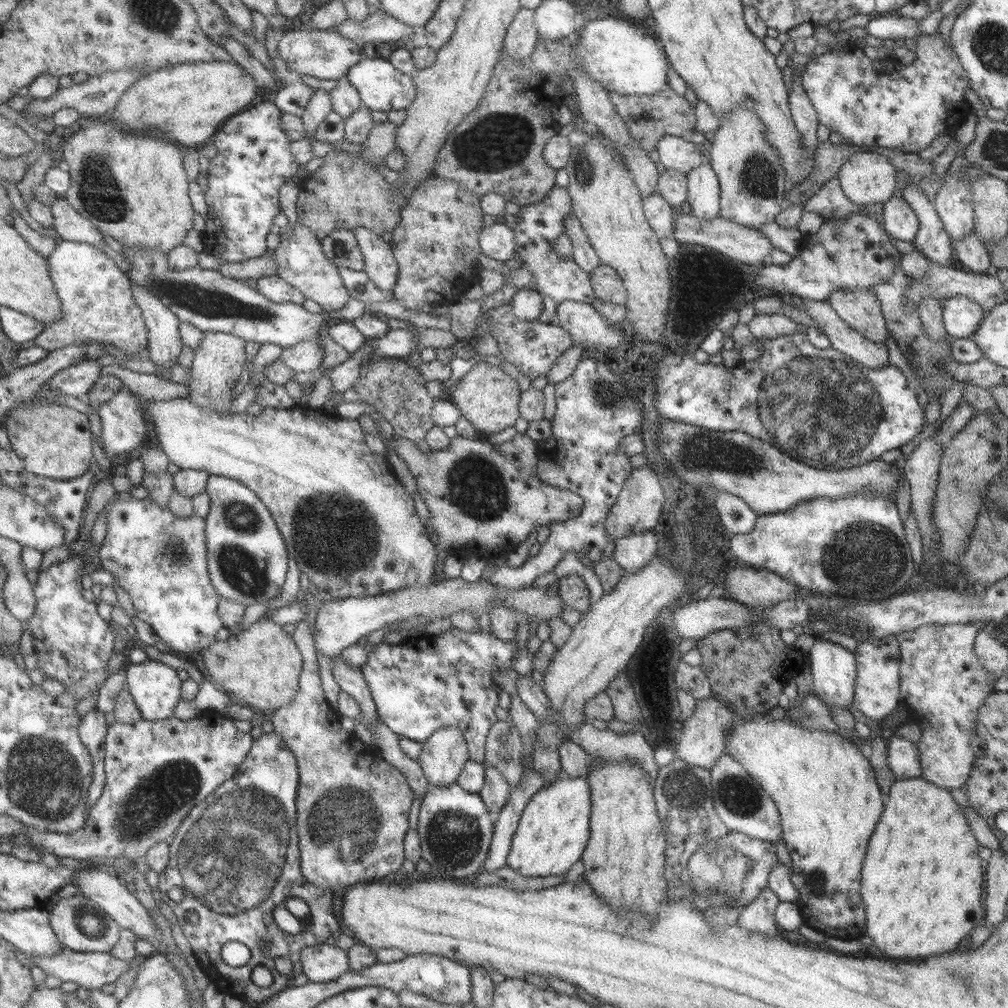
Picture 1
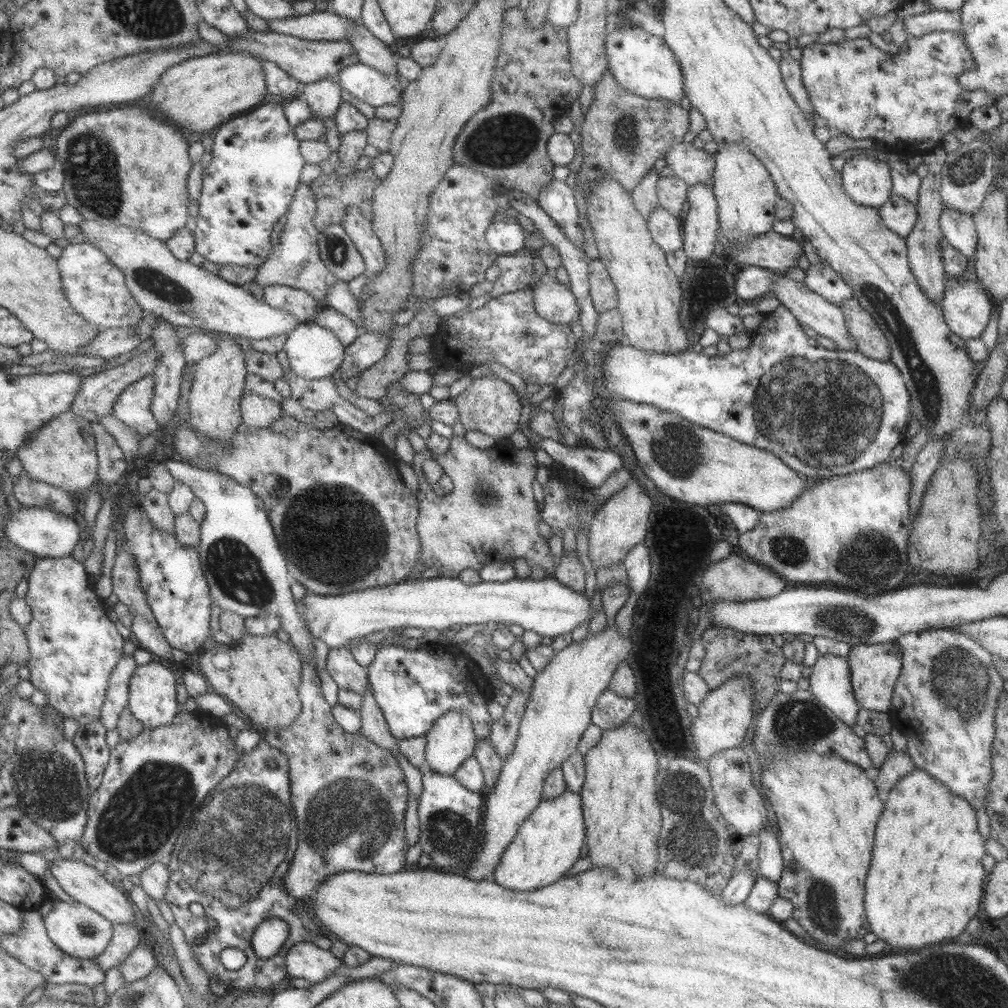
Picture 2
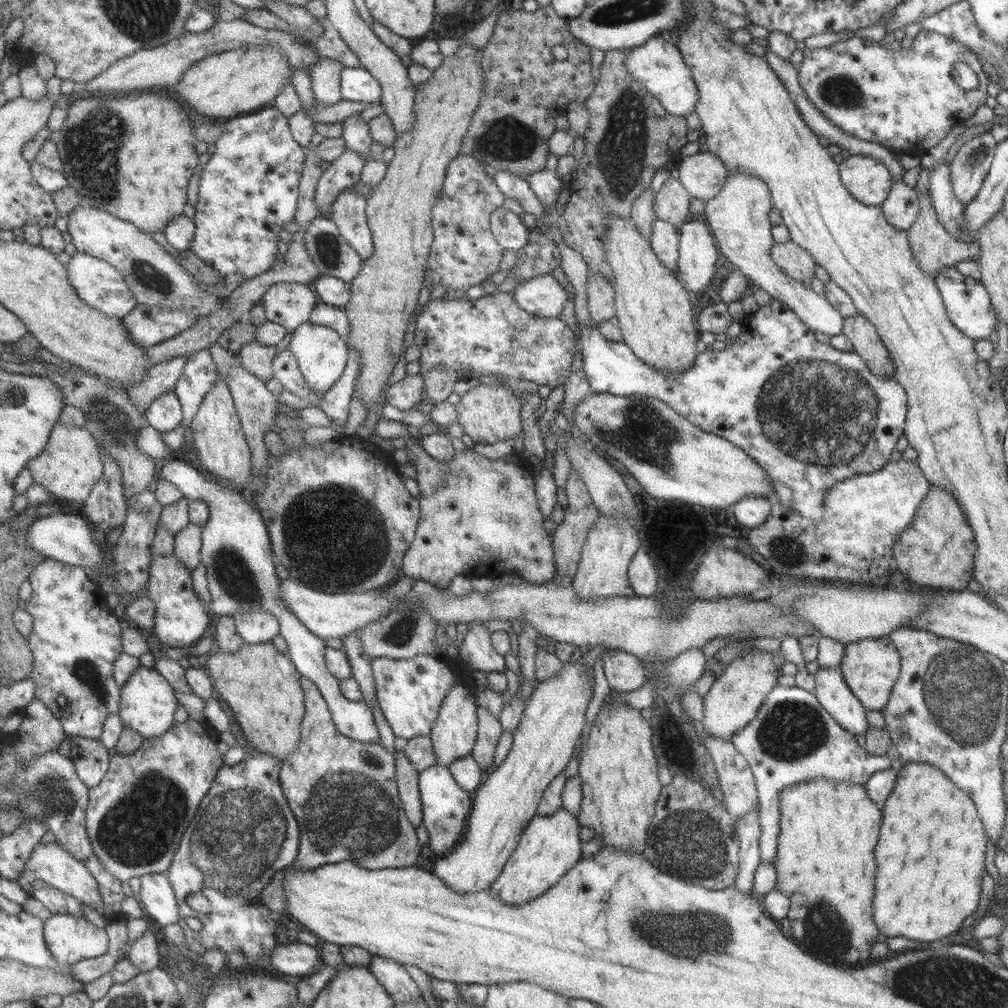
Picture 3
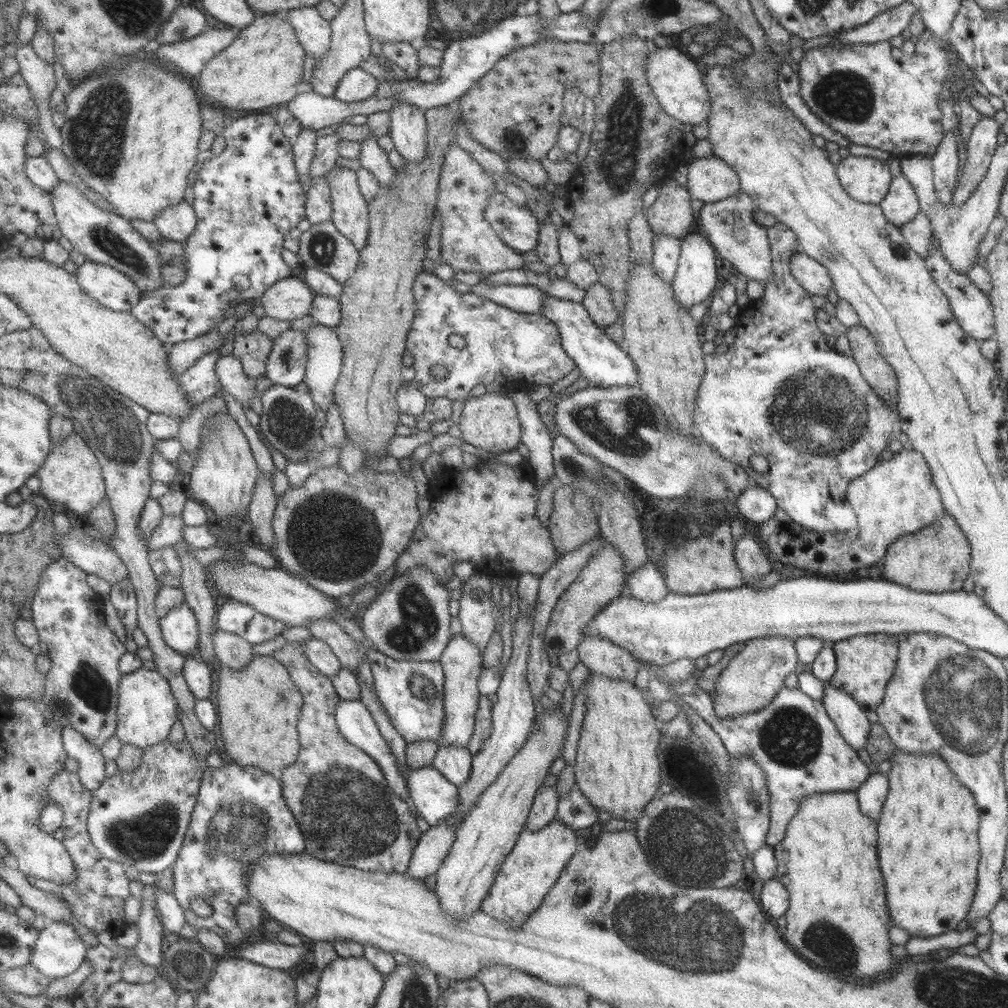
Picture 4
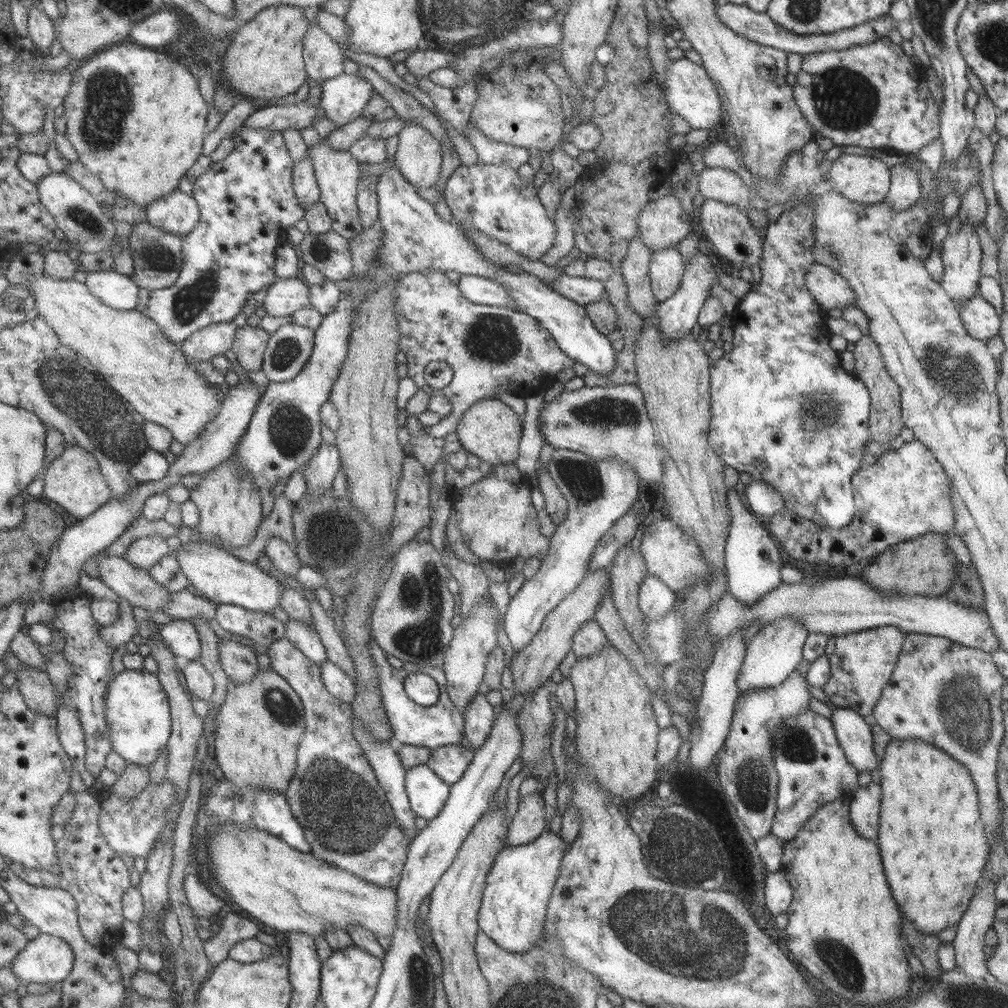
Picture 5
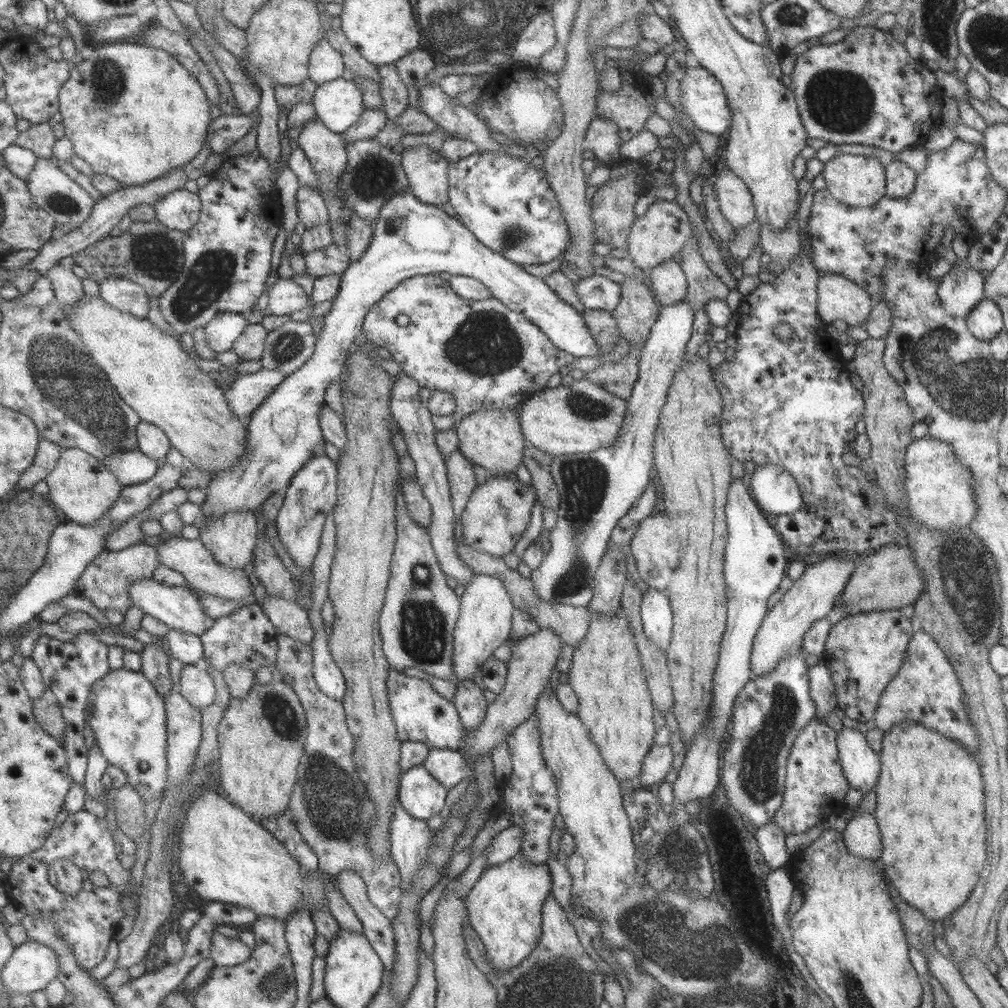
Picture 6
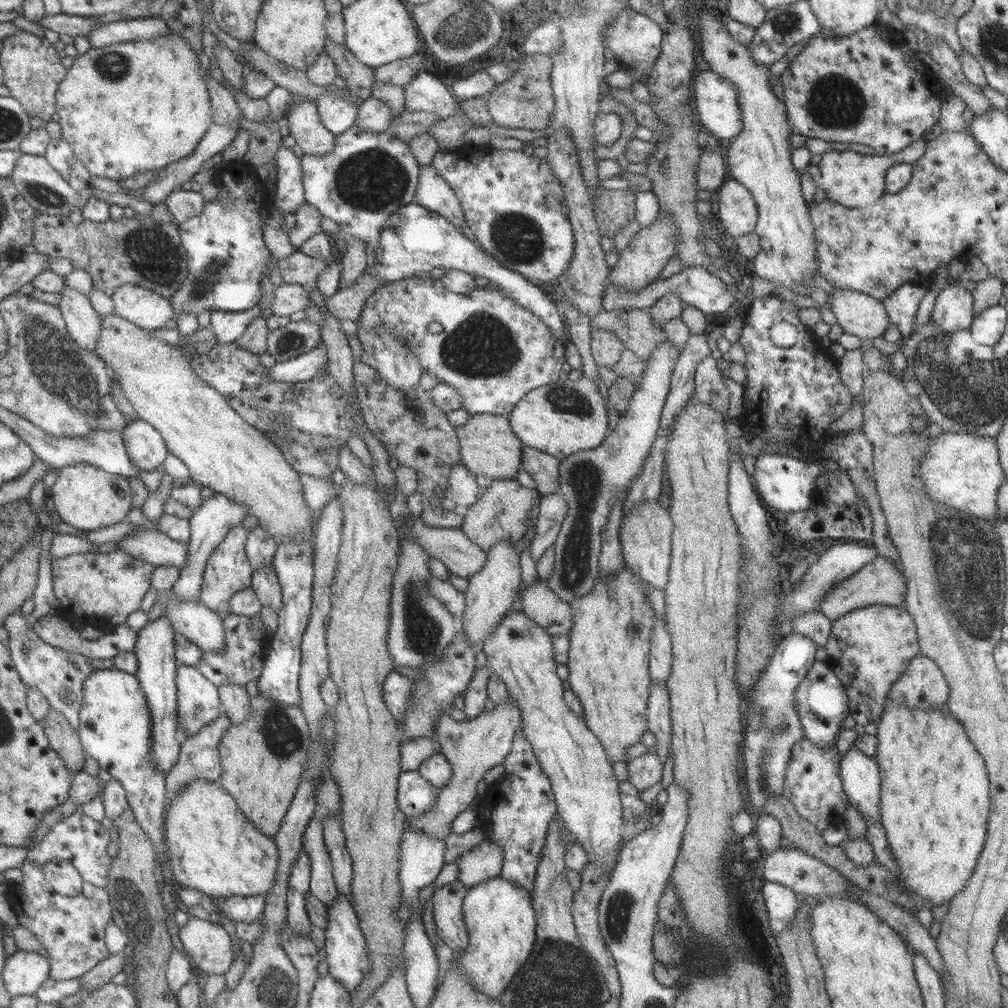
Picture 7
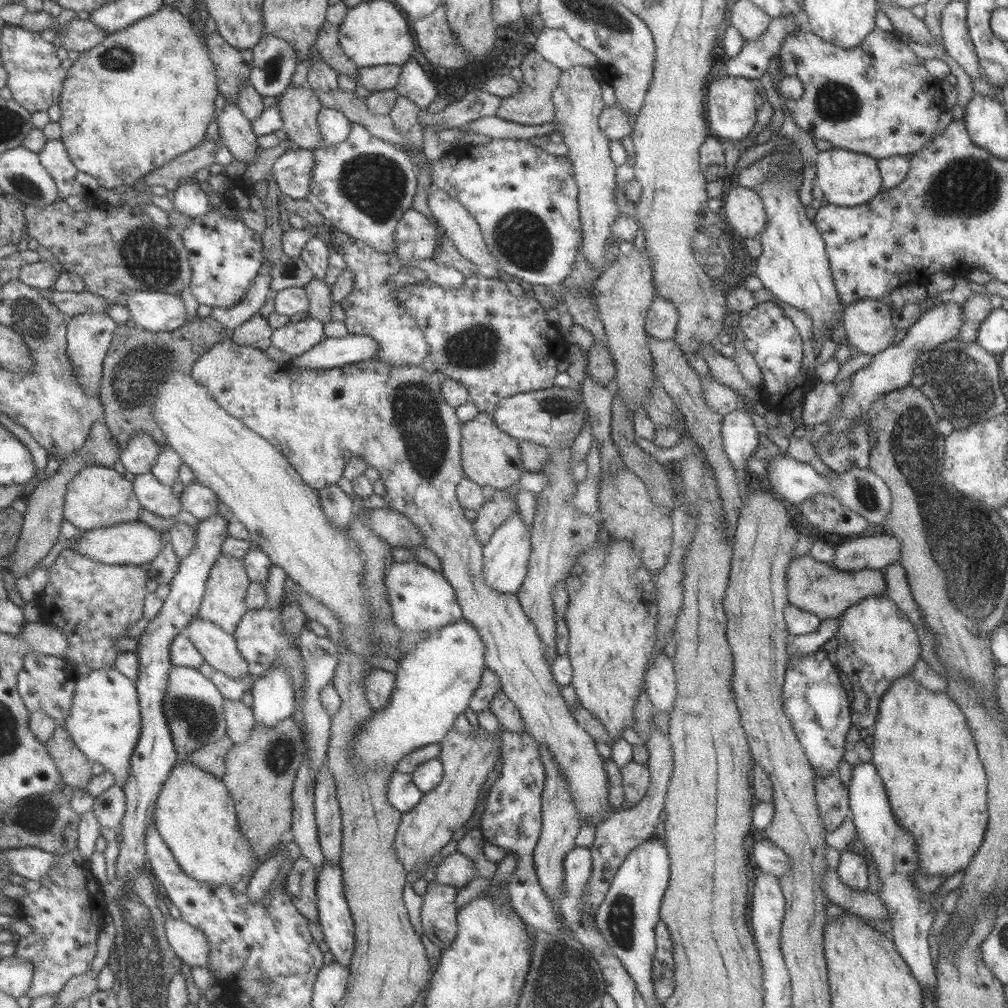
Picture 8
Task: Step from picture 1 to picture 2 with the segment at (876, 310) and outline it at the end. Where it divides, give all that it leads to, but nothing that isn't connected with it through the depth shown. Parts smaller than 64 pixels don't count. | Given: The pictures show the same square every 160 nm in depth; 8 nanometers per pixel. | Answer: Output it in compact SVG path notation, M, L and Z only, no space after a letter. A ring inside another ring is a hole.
M851 296L845 299L839 308L842 310L847 331L855 342L855 350L875 361L890 361L887 340L883 337L883 333L873 318L859 304L859 301Z

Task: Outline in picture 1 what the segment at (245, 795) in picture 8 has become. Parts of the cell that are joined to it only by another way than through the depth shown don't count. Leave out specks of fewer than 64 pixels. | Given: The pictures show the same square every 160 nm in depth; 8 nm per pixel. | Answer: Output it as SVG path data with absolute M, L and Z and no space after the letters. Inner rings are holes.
M259 618L247 629L243 629L236 635L229 635L225 641L216 639L201 652L201 660L207 669L207 674L221 684L225 693L233 697L241 704L264 714L273 712L286 704L289 704L298 689L298 676L302 669L302 656L299 649L295 646L291 635L281 629L281 625L269 621L269 619Z

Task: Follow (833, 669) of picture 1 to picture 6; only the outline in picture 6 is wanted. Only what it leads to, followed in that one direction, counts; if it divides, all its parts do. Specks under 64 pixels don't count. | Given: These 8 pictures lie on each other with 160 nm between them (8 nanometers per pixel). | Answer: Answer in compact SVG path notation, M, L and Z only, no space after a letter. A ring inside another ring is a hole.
M843 727L837 733L836 747L848 788L855 788L864 794L875 789L880 773L880 756L869 748L863 729Z

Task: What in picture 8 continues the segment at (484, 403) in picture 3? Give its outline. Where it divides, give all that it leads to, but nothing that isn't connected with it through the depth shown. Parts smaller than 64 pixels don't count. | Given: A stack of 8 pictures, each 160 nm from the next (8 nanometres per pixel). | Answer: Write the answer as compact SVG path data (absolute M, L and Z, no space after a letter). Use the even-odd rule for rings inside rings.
M479 412L473 420L462 423L460 430L460 461L464 477L483 487L485 485L496 490L506 490L517 485L519 477L525 471L520 459L518 441L501 432L489 414Z

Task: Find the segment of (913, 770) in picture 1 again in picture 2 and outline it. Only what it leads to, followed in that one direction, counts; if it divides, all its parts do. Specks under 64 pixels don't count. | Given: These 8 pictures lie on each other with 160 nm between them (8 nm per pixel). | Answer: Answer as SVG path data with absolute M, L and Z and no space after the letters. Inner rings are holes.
M890 749L881 766L878 766L877 778L872 783L877 790L890 791L900 778L903 778L913 769L915 769L915 766L907 753L897 753Z

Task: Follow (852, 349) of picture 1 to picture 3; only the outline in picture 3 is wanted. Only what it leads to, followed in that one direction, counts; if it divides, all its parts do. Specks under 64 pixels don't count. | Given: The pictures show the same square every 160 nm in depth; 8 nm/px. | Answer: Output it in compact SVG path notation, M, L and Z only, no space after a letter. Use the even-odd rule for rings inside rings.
M738 172L729 174L723 188L708 201L704 202L702 214L708 230L713 235L719 252L743 275L751 284L761 288L773 299L784 302L800 319L805 326L814 333L820 332L829 337L842 334L844 318L832 304L821 295L807 289L799 281L787 276L772 261L770 250L771 223L768 212L772 209L769 189L754 174Z

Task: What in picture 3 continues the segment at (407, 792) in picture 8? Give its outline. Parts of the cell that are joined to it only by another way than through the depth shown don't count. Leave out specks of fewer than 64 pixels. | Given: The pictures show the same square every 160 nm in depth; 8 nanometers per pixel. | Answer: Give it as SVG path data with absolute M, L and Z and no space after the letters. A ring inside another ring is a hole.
M433 765L418 772L418 789L421 805L421 824L429 836L429 849L435 855L449 854L463 840L467 830L467 818L471 807L472 794L457 786L453 775L445 765Z

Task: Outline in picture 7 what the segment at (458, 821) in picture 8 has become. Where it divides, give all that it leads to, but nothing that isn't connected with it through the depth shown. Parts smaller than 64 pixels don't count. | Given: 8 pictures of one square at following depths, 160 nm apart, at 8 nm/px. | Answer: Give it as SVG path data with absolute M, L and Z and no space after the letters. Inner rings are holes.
M510 696L505 704L494 706L491 711L483 711L472 719L455 721L449 717L447 711L442 710L436 724L434 739L439 743L440 753L449 763L450 777L439 789L433 806L423 814L408 817L405 824L415 831L423 831L427 836L444 842L452 832L453 819L469 806L469 802L476 795L477 782L483 778L487 770L495 764L502 763L509 754L514 732L520 730L520 724L520 712Z

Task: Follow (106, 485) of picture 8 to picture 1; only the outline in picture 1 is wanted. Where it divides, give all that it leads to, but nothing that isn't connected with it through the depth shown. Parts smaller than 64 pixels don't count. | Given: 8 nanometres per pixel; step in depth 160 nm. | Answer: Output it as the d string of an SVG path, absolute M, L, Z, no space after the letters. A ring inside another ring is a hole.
M31 403L27 409L15 408L5 419L12 449L24 459L28 472L51 479L69 481L85 477L95 464L92 422L89 415L58 403Z

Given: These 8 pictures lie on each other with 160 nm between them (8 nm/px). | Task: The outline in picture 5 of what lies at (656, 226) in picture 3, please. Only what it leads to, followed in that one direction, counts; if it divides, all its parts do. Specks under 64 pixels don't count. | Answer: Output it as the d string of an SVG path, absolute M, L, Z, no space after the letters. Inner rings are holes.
M674 246L651 253L648 277L657 304L669 298L677 290L685 267L681 255Z

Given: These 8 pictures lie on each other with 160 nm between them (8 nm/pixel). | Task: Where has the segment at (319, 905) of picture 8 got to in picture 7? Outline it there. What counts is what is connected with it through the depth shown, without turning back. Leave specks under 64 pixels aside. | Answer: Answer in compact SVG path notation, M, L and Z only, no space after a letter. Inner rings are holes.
M339 893L328 907L326 906L326 927L324 928L325 962L328 966L329 976L336 978L345 988L348 994L360 983L369 968L367 959L367 945L361 934L358 923L359 918L352 909L352 904Z

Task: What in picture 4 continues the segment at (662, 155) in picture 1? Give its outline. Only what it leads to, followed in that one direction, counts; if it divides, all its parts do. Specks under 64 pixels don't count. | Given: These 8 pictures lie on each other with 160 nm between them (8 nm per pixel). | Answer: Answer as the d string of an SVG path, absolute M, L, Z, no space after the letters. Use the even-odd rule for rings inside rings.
M713 155L696 157L686 167L685 188L692 199L717 202L740 191L737 173Z

